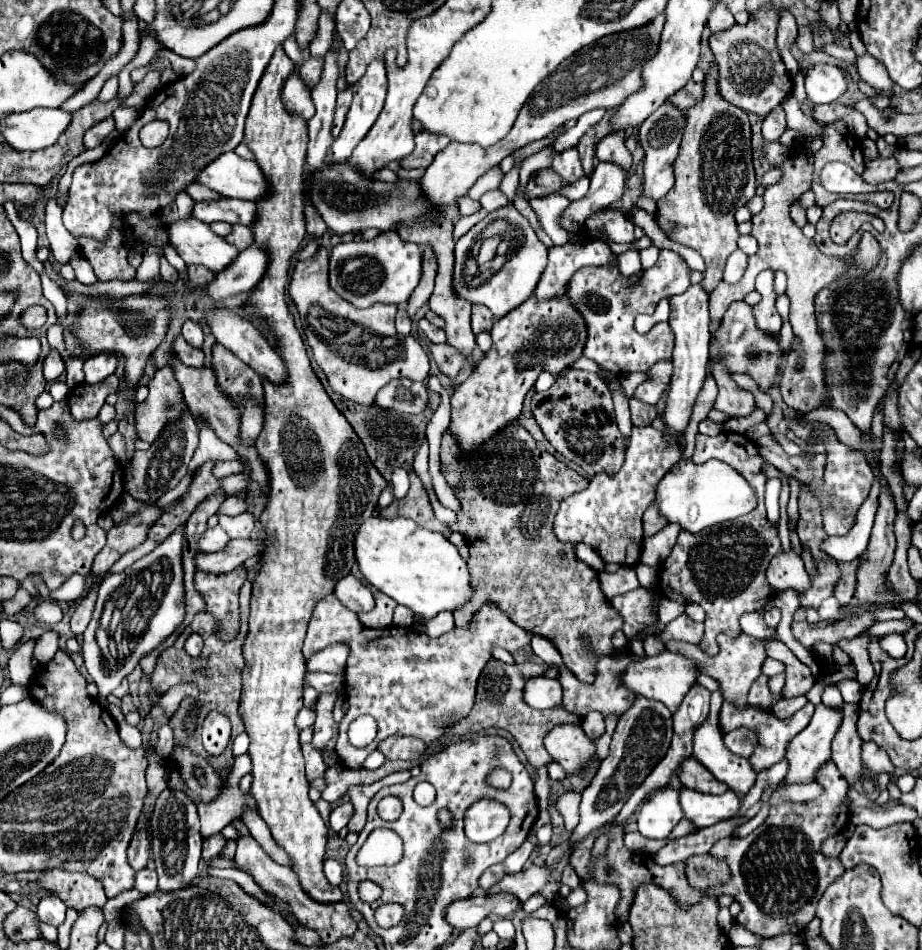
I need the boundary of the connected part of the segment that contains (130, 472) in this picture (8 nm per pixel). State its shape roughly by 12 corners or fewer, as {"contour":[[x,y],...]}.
{"contour":[[185,405],[125,467],[125,491],[153,503],[175,489],[199,445]]}

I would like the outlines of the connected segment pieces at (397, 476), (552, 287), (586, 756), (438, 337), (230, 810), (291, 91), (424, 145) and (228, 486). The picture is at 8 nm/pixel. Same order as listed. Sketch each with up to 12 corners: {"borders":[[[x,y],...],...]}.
{"borders":[[[401,465],[393,469],[395,499],[409,489],[407,469]],[[603,241],[551,247],[533,295],[565,293],[567,279],[585,265],[607,267],[615,253]],[[561,723],[545,739],[547,753],[577,773],[595,755],[579,725]],[[425,317],[419,329],[433,343],[447,343],[445,331],[429,323]],[[235,757],[229,789],[215,801],[195,799],[203,839],[219,833],[243,805],[255,805],[237,787],[249,773],[249,757]],[[299,71],[283,87],[287,111],[303,119],[315,115],[311,93],[299,79]],[[427,132],[415,135],[415,151],[401,161],[403,169],[429,167],[449,145]],[[243,473],[229,475],[223,479],[221,489],[227,495],[235,495],[247,489]]]}

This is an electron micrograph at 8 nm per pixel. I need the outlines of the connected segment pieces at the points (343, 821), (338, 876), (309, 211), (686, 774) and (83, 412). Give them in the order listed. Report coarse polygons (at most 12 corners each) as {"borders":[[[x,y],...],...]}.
{"borders":[[[351,803],[331,811],[331,829],[341,831],[353,815]],[[335,859],[323,865],[325,877],[331,885],[343,879],[343,867]],[[305,203],[307,233],[317,239],[327,231],[325,221]],[[693,757],[681,767],[683,787],[721,795],[729,789]],[[117,377],[97,385],[77,385],[67,403],[75,421],[95,419]]]}

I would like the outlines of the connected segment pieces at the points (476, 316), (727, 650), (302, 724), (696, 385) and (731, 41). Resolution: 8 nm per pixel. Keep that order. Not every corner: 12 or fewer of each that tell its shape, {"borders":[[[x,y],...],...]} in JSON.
{"borders":[[[473,305],[475,333],[491,329],[493,313],[485,305]],[[719,635],[719,653],[670,640],[671,652],[694,659],[721,683],[725,699],[747,703],[771,637]],[[303,707],[297,715],[297,729],[315,723],[315,713]],[[709,295],[669,297],[673,377],[665,439],[683,449],[709,365]],[[779,13],[709,37],[723,99],[759,117],[793,87]]]}

